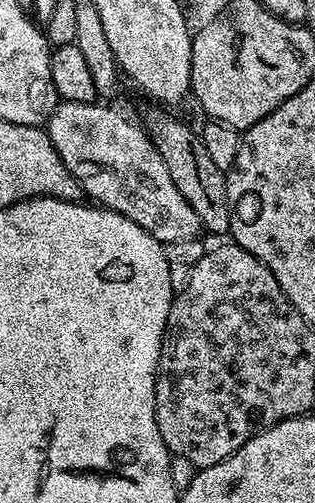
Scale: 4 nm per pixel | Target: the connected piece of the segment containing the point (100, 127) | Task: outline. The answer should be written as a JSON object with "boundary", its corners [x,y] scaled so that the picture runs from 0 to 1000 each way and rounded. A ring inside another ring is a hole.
{"boundary":[[[194,201],[152,235],[146,256],[210,334],[248,358],[257,380],[295,404],[359,417],[463,453],[514,483],[635,473],[629,421],[552,374],[502,294],[441,249],[394,227],[305,203]]]}

